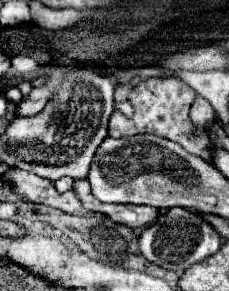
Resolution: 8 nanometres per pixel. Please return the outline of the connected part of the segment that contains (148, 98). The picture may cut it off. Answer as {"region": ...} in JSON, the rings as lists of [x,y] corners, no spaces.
{"region":[[[159,76],[159,78],[147,78],[139,82],[131,94],[129,102],[133,104],[133,116],[127,118],[119,110],[111,114],[109,120],[109,136],[113,138],[125,138],[125,136],[135,136],[135,134],[155,134],[161,138],[169,138],[177,144],[181,144],[187,152],[201,156],[203,160],[211,162],[213,158],[213,144],[209,138],[209,132],[203,128],[195,128],[195,124],[189,120],[189,108],[195,100],[197,92],[185,84],[183,80],[175,76]]]}

